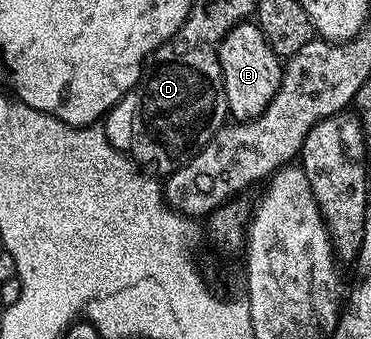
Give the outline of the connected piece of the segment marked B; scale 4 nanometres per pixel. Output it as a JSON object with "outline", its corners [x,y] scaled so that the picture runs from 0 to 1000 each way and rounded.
{"outline":[[[682,59],[647,65],[588,142],[588,183],[604,233],[604,280],[617,342],[631,351],[682,351],[722,316],[760,242],[763,183],[733,150],[722,115]]]}

